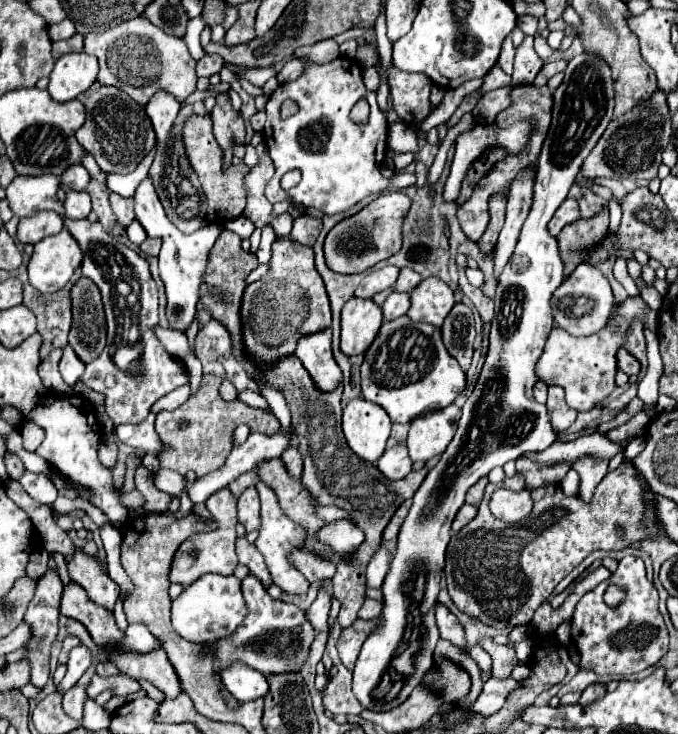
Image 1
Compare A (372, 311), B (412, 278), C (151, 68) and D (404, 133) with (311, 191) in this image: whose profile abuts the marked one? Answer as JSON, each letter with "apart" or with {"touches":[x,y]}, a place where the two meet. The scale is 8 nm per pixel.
{"A":"apart","B":"apart","C":"apart","D":{"touches":[386,136]}}

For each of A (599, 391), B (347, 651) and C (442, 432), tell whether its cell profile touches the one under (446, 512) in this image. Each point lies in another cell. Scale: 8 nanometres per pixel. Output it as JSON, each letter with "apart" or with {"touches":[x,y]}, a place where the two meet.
{"A":{"touches":[540,355]},"B":{"touches":[358,656]},"C":{"touches":[454,432]}}

